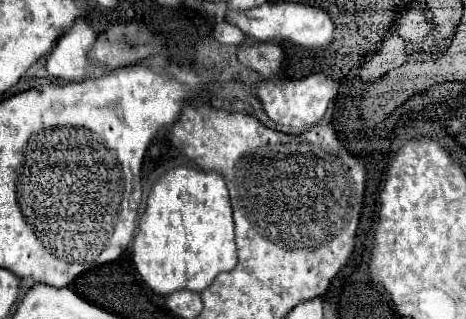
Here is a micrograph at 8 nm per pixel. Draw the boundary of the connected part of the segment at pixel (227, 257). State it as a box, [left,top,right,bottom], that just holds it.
[132,165,238,295]

